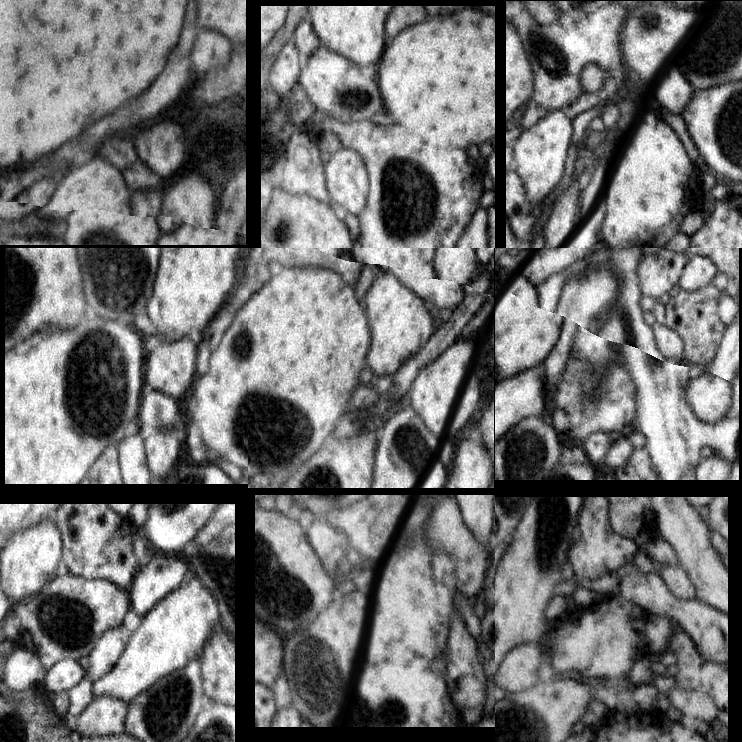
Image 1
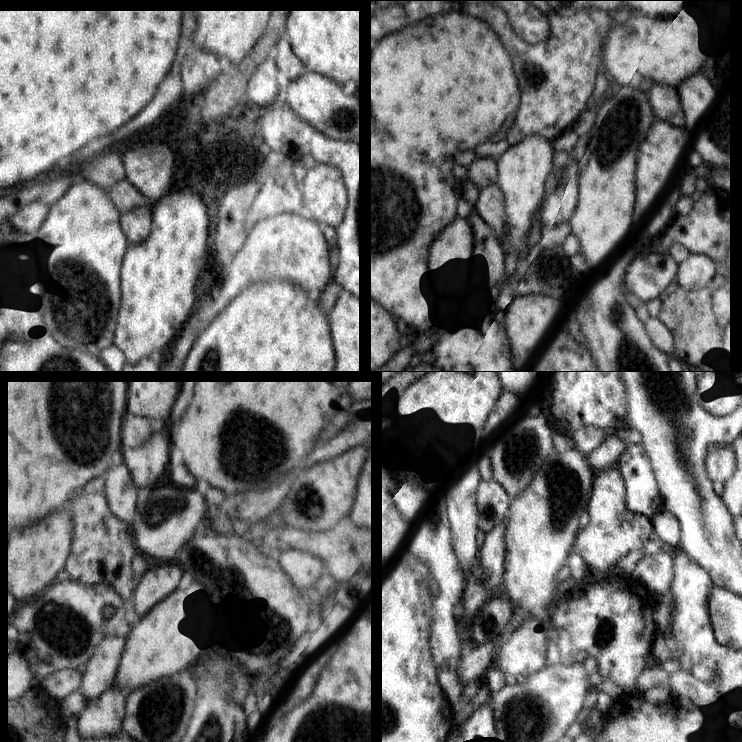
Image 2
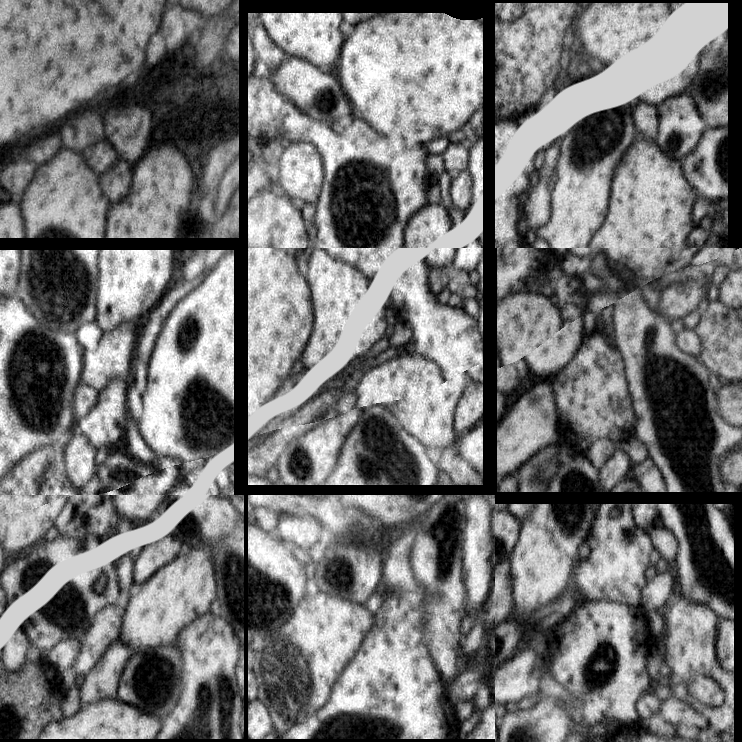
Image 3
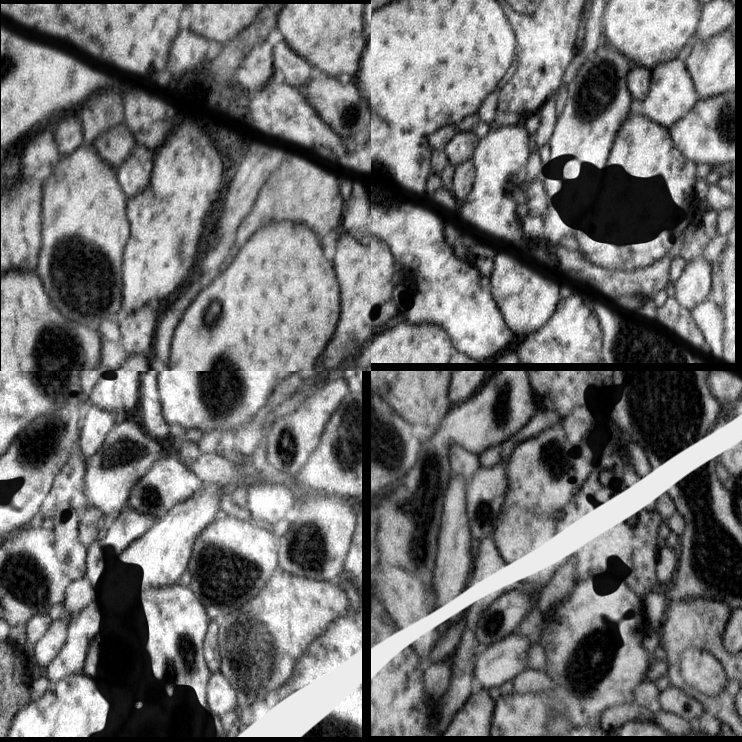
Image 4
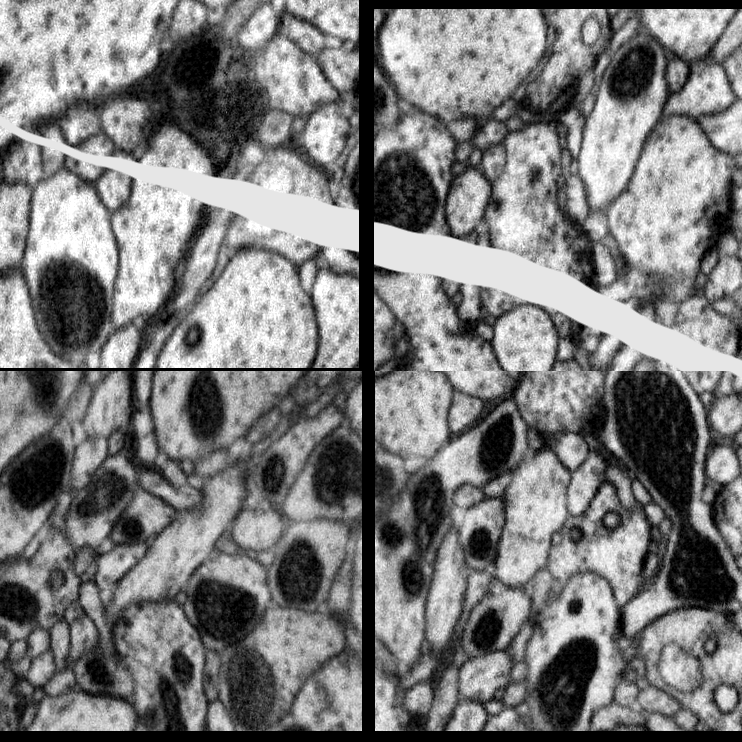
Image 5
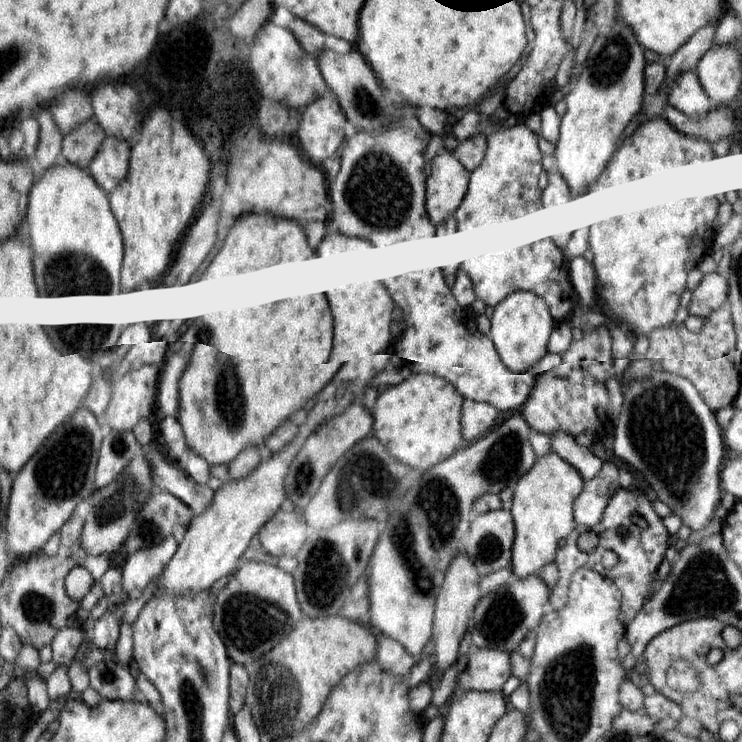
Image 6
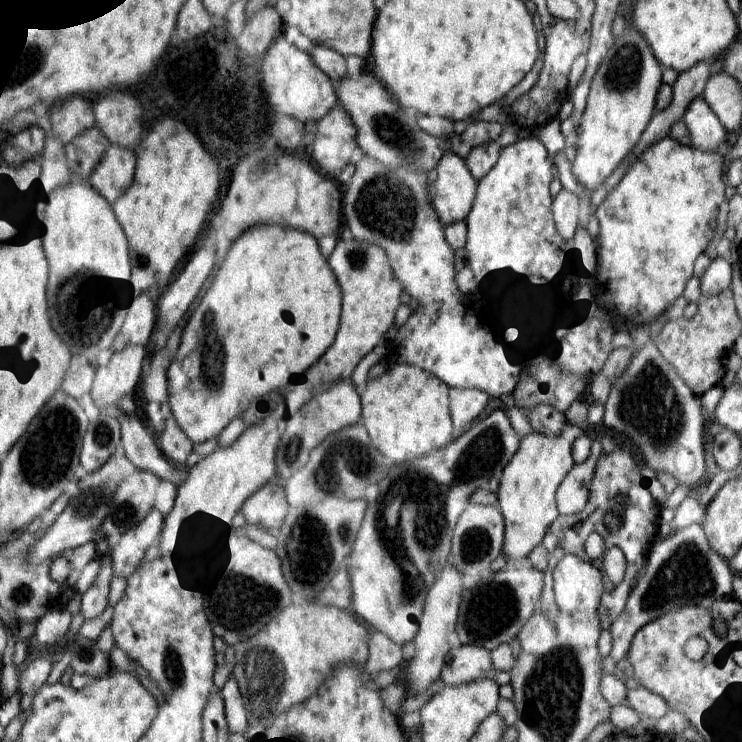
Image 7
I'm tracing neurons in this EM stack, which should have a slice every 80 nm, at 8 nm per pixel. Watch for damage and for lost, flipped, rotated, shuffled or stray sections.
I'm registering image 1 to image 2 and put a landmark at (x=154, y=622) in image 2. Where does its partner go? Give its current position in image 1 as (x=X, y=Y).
(x=153, y=613)

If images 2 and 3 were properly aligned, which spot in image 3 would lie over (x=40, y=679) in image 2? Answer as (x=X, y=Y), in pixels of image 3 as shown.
(x=44, y=655)

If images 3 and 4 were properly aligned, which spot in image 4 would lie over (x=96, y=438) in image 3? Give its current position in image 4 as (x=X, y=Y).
(x=113, y=415)

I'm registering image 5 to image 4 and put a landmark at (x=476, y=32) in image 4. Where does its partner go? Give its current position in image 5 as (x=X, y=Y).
(x=504, y=29)

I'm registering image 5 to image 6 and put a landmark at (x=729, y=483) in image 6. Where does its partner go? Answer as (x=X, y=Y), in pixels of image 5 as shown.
(x=713, y=466)

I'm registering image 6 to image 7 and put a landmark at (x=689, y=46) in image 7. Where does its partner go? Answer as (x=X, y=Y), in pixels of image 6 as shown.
(x=677, y=26)

